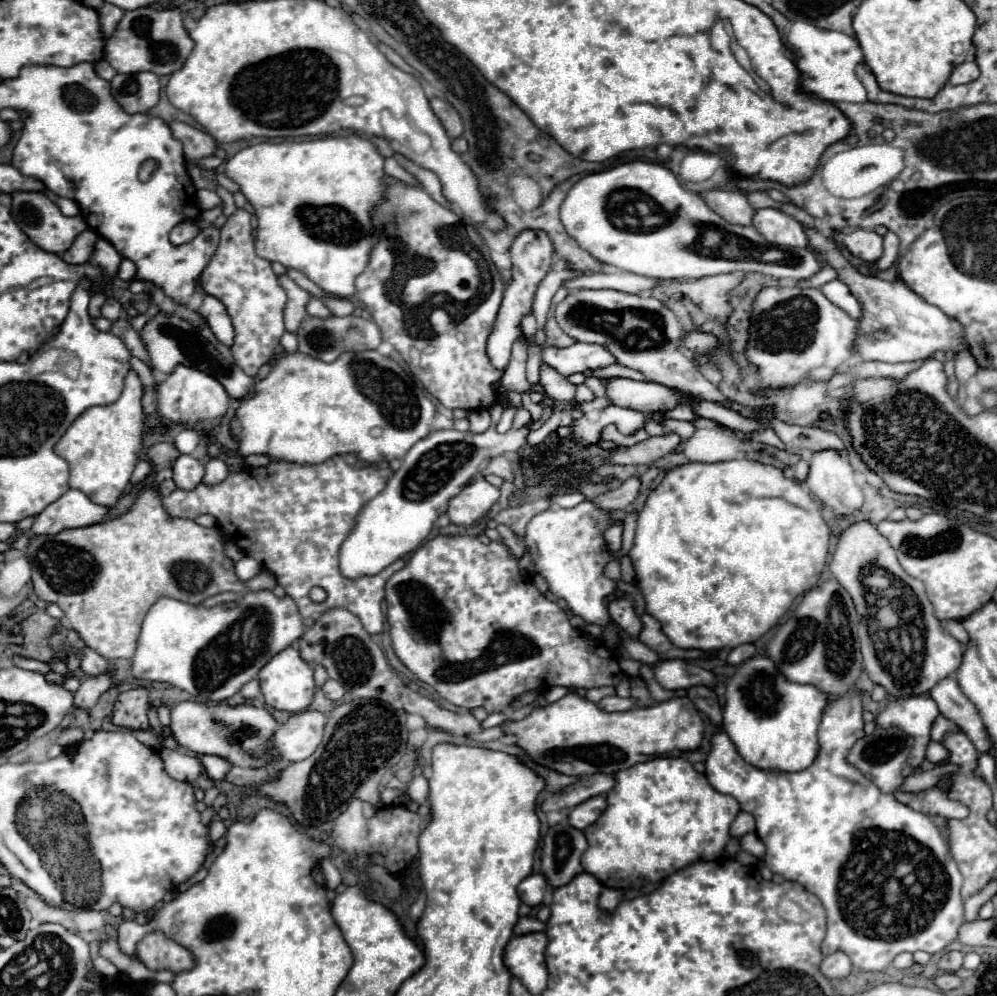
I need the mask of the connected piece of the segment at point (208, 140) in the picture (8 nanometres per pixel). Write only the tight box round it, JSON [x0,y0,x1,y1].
[170,122,218,190]

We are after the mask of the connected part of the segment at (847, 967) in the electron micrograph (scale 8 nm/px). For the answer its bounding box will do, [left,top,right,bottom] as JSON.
[820,952,852,980]

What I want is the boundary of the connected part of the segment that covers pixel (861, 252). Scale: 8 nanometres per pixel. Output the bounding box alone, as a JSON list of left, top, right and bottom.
[844,230,882,262]

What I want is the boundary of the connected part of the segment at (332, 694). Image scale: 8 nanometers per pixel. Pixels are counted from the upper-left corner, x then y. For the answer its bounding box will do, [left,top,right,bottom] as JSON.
[322,680,346,702]

